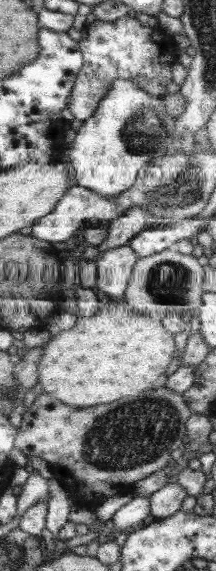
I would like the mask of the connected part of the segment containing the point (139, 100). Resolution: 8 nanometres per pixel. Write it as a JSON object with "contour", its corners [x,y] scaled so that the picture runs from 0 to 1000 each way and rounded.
{"contour":[[[546,137],[509,149],[431,205],[380,214],[356,231],[315,238],[306,264],[287,277],[338,294],[356,326],[398,327],[463,340],[472,347],[542,345],[546,340],[616,327],[634,306],[676,289],[704,287],[769,268],[787,252],[806,249],[815,231],[819,210],[759,196],[745,172],[694,166],[667,152],[634,151],[630,144]]]}

